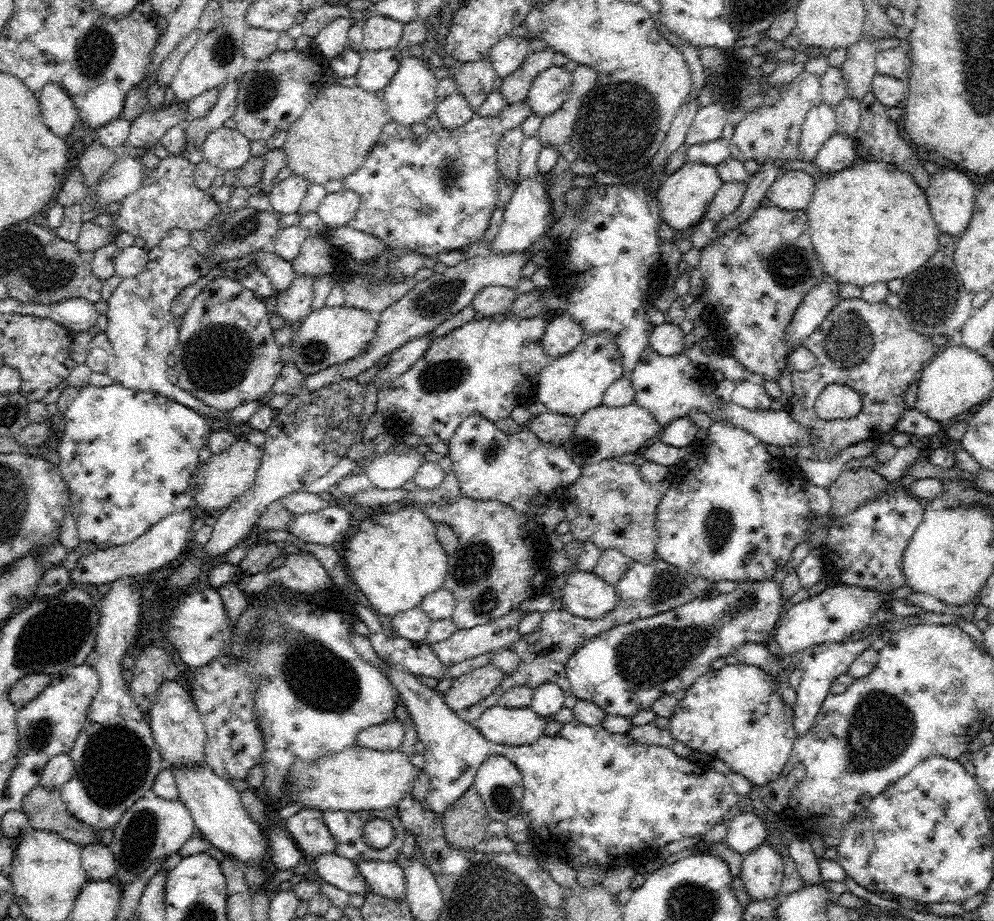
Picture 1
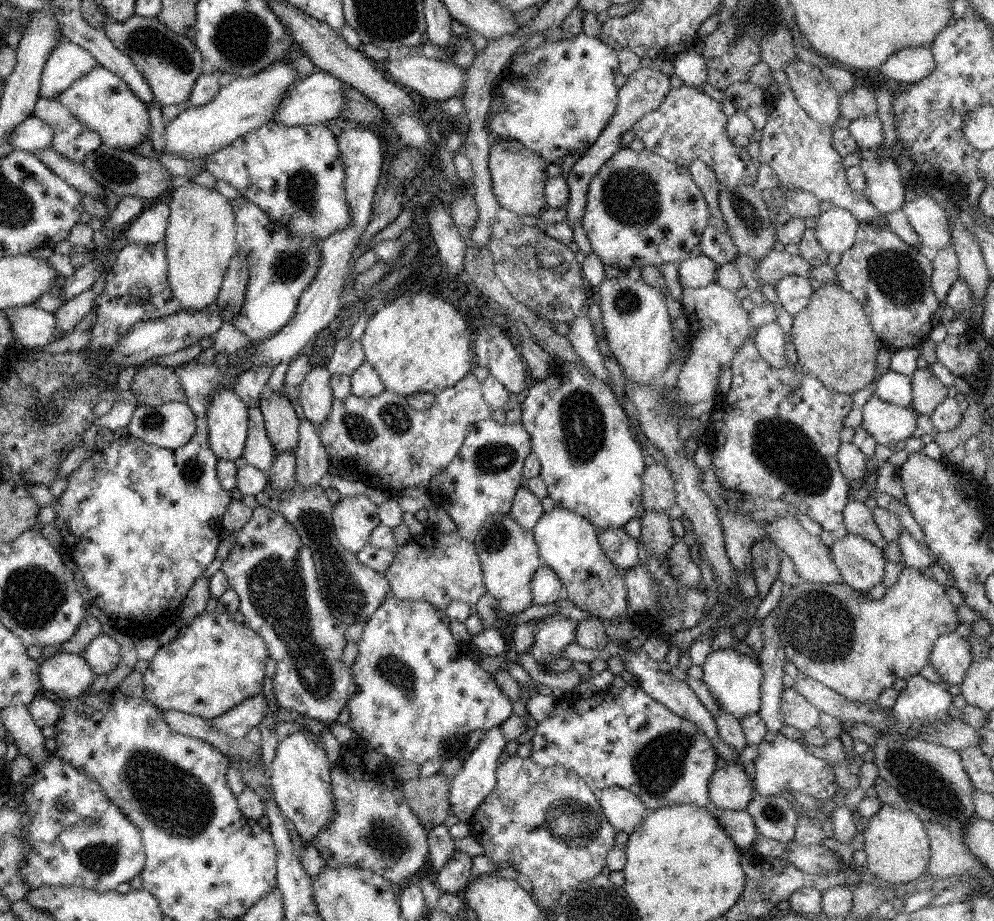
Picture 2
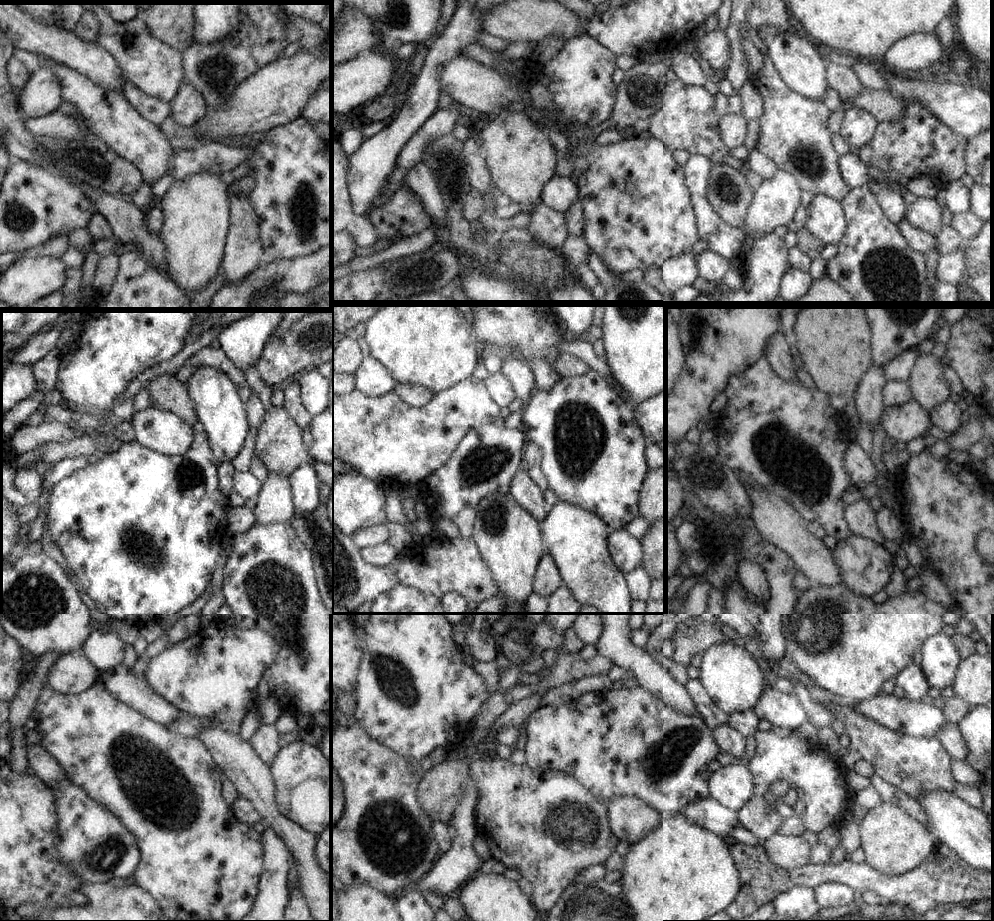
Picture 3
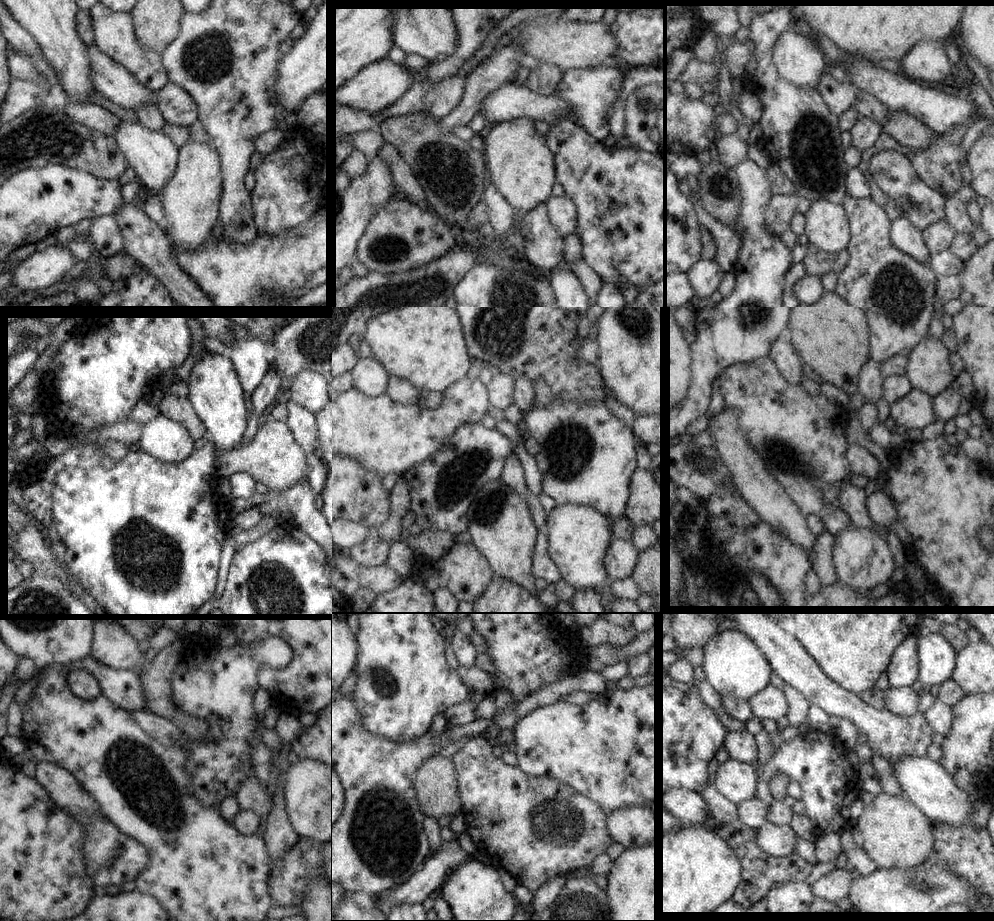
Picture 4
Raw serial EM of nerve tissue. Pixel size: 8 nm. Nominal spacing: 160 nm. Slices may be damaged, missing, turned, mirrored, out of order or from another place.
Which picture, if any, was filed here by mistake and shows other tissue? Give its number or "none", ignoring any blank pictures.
none

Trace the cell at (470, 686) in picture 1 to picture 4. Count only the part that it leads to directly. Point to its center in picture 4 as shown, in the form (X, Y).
(274, 458)

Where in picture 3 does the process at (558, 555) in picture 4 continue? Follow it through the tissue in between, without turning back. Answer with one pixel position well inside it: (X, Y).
(578, 539)

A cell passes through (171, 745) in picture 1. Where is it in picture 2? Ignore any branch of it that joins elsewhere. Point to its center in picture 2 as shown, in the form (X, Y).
(320, 99)

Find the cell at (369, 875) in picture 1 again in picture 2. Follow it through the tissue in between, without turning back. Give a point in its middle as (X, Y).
(69, 316)

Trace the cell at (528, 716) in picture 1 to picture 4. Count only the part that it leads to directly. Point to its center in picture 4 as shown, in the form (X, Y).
(218, 398)

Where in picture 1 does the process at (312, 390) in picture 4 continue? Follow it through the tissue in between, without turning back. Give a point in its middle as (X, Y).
(466, 643)

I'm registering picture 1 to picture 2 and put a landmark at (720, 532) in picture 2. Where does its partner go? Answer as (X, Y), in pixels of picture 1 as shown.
(539, 230)

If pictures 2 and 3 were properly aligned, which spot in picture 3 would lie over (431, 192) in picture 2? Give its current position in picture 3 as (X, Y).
(433, 185)

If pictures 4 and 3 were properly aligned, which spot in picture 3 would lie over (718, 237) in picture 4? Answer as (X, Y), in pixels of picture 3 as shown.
(710, 224)

